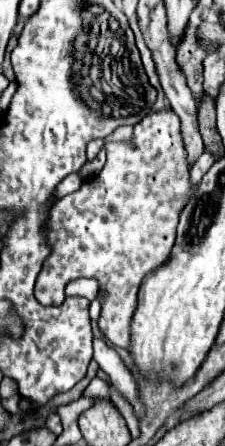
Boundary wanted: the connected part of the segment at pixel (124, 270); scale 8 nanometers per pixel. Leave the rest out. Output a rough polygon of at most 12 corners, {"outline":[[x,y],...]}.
{"outline":[[174,111],[48,217],[42,305],[106,291],[104,337],[130,351],[142,279],[168,261],[196,193]]}

